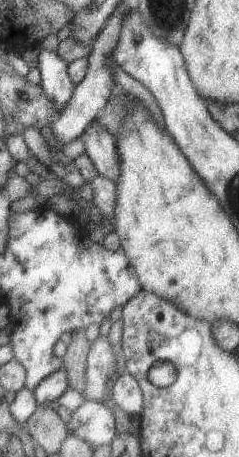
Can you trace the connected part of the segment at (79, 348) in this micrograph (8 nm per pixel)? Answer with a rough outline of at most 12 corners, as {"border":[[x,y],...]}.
{"border":[[72,330],[61,358],[67,386],[82,394],[89,343]]}

